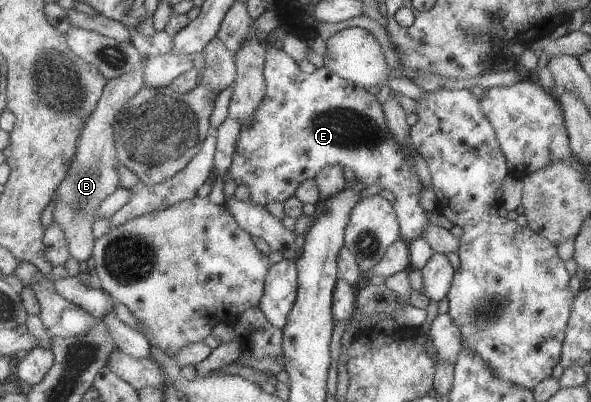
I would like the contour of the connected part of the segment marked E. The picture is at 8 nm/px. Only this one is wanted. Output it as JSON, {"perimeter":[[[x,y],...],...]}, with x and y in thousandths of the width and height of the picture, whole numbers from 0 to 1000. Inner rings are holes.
{"perimeter":[[[462,112],[453,114],[447,177],[450,236],[426,289],[430,306],[415,306],[409,316],[406,353],[387,423],[387,438],[398,458],[416,460],[425,478],[423,495],[430,505],[452,512],[465,500],[481,505],[499,488],[503,470],[518,448],[533,445],[550,413],[584,413],[619,463],[638,455],[646,470],[663,478],[668,488],[665,517],[670,517],[672,547],[677,547],[682,597],[692,604],[712,590],[717,562],[726,555],[707,505],[707,478],[714,460],[697,418],[699,408],[687,403],[684,373],[665,353],[648,269],[638,256],[635,239],[613,214],[560,179],[552,164],[525,184],[516,182],[487,129]]]}

